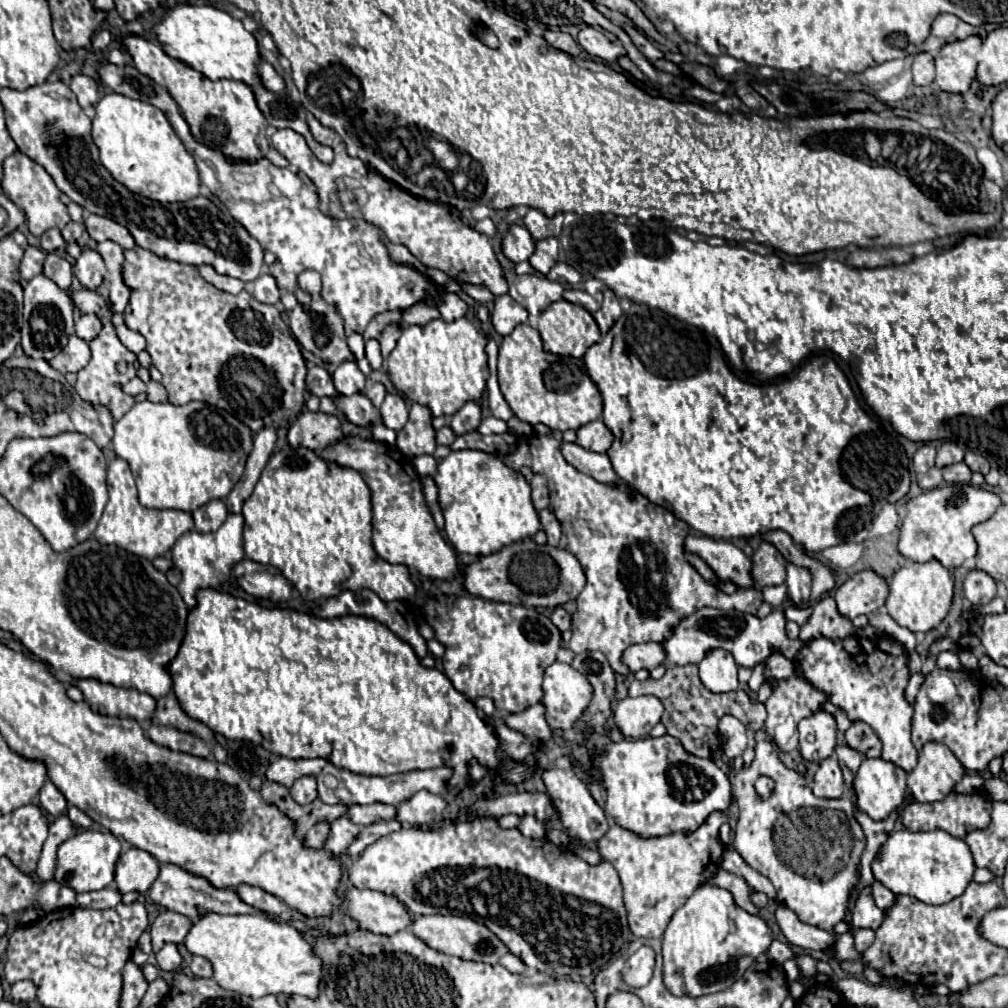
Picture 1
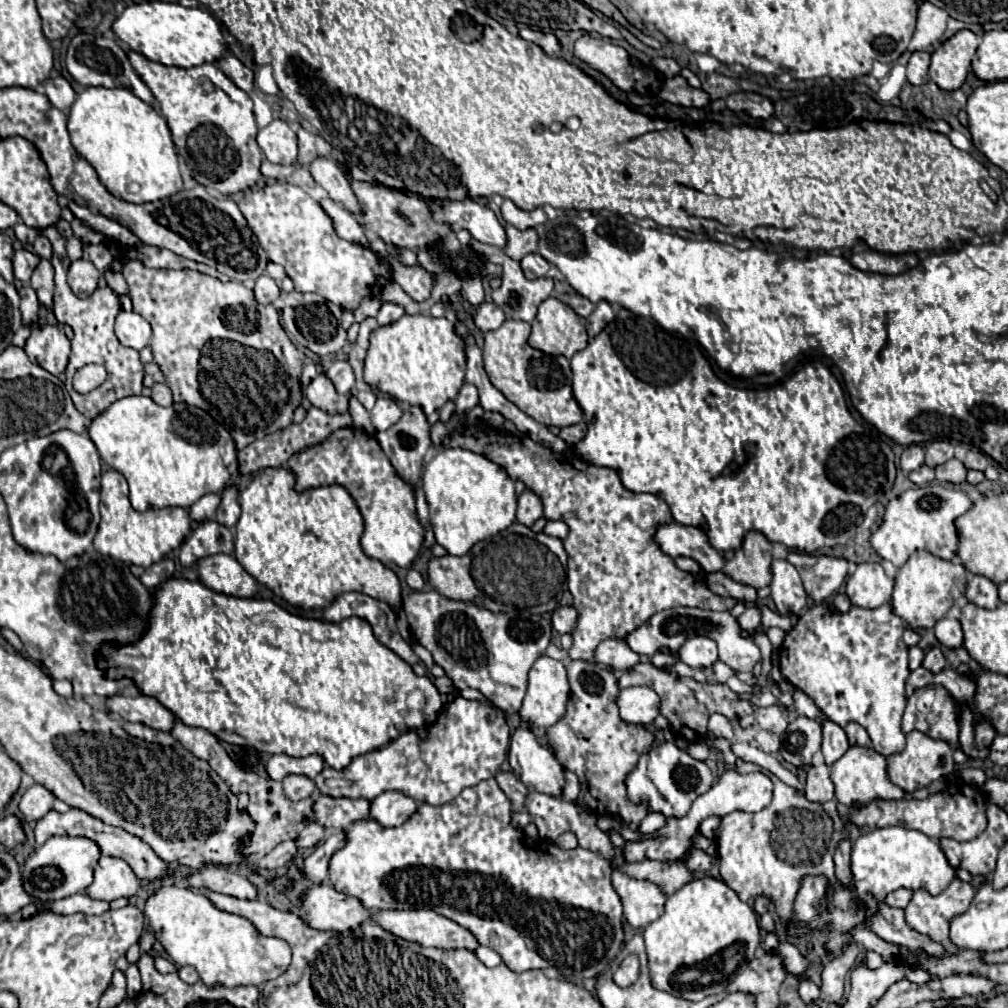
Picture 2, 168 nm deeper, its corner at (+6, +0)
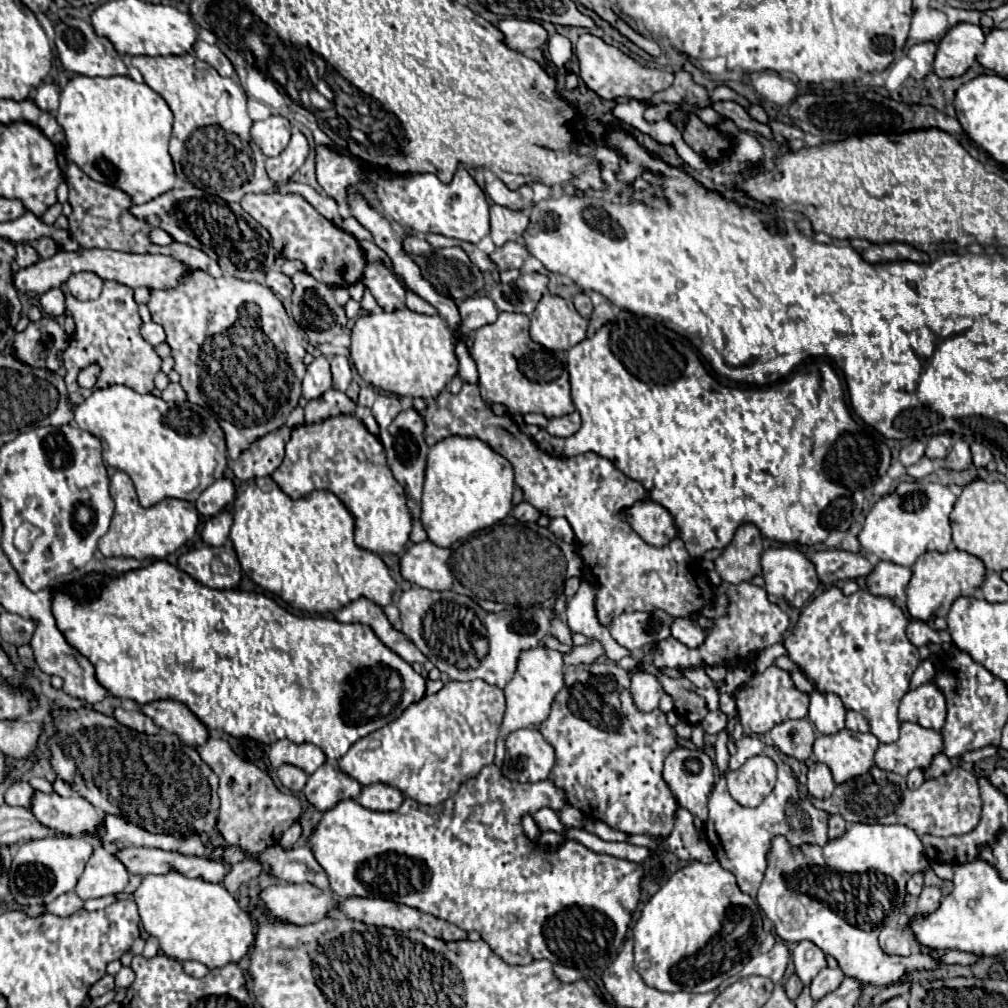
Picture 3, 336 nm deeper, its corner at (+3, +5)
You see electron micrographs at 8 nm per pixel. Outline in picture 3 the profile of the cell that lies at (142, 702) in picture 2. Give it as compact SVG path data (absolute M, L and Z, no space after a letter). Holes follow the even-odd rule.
M153 700L139 706L159 728L177 734L185 744L201 744L209 736L203 722L181 702L175 700Z

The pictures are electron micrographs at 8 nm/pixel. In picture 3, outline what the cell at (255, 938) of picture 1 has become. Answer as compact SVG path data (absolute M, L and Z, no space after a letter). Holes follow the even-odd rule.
M177 872L167 876L143 876L141 886L133 894L143 928L159 940L165 956L179 962L197 960L209 970L237 964L247 956L255 942L251 918L239 908L235 896L223 884L203 882L201 878L185 878Z

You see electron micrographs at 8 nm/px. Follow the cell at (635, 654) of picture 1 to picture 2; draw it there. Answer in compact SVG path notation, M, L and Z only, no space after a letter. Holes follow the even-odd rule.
M606 639L598 645L598 651L594 651L594 661L604 667L626 671L634 667L640 661L640 657L620 639Z

